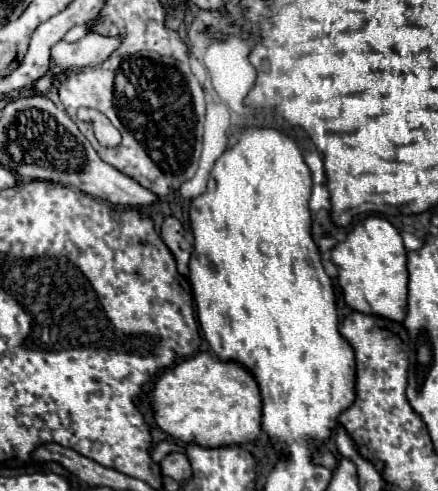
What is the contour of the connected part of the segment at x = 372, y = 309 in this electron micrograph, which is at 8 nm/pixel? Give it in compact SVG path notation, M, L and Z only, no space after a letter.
M368 216L356 224L348 238L332 250L332 262L338 266L338 282L350 308L362 314L374 314L394 322L404 322L408 300L406 248L400 232L380 216Z

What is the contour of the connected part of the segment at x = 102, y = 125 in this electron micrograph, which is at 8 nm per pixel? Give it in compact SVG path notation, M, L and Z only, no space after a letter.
M80 108L78 110L78 118L88 122L88 124L92 124L94 134L96 134L96 138L98 138L98 142L102 146L116 146L116 144L120 144L120 138L122 138L120 132L110 124L110 120L104 114L100 114L96 110L90 110L90 108Z

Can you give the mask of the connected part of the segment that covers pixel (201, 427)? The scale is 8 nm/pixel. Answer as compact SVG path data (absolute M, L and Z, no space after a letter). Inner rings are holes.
M200 352L164 372L148 396L160 430L184 444L198 444L204 448L236 446L260 434L262 400L258 384L250 372L236 362L222 364L210 354Z

